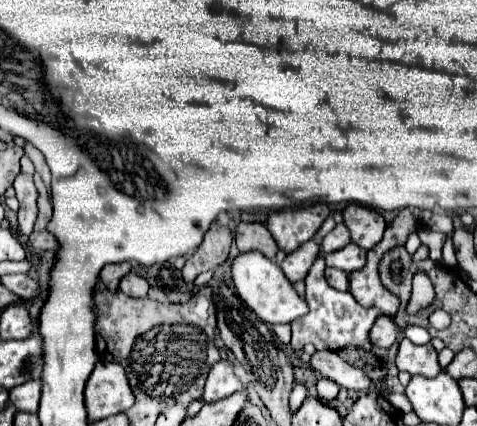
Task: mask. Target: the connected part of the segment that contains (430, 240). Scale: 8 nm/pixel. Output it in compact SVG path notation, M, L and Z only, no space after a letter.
M421 226L417 234L419 234L421 242L429 248L429 260L433 260L433 262L437 262L437 264L441 264L441 266L447 266L447 264L443 262L443 256L441 256L441 248L443 248L443 244L445 244L445 234L433 232L429 226Z

